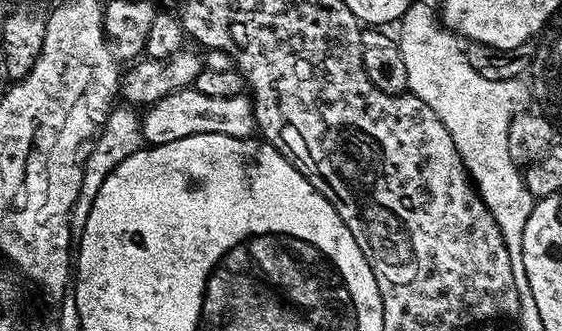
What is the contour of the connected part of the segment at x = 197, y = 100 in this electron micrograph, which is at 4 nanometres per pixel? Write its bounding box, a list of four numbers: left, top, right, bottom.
[141,87,255,146]

